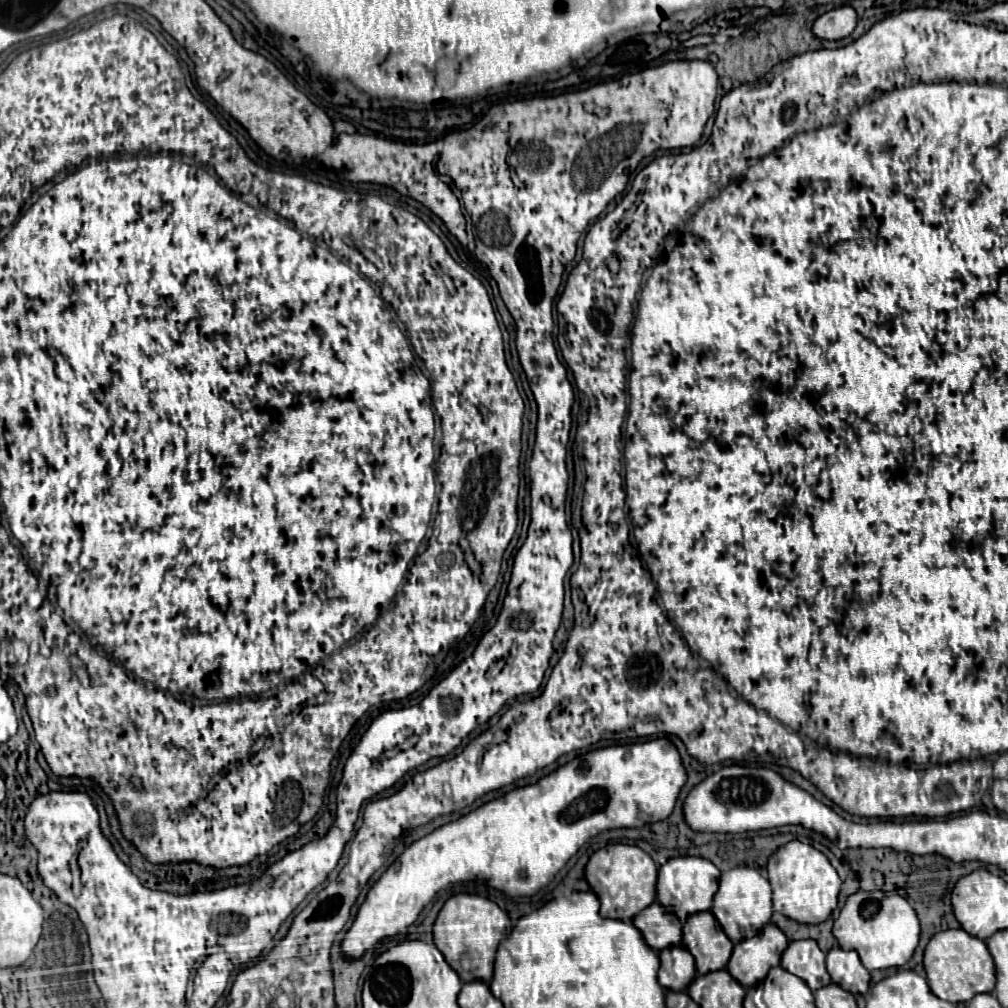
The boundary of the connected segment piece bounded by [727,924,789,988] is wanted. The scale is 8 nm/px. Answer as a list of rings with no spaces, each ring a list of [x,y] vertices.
[[[767,924],[755,938],[735,944],[727,972],[745,988],[757,986],[767,976],[767,970],[779,966],[787,944],[785,934],[775,924]]]

